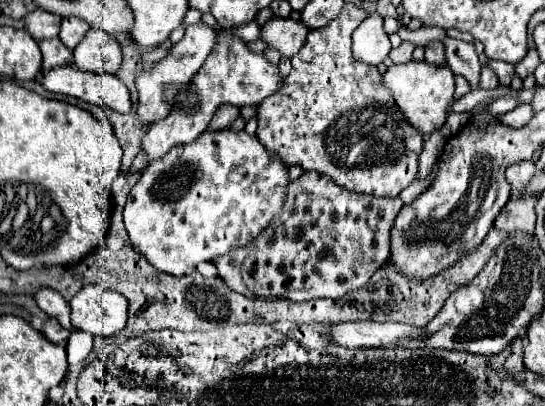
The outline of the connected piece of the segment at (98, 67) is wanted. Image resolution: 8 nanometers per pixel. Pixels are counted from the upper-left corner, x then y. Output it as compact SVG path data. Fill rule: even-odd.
M92 28L74 48L74 66L86 72L114 74L120 66L120 60L120 44L98 28Z

